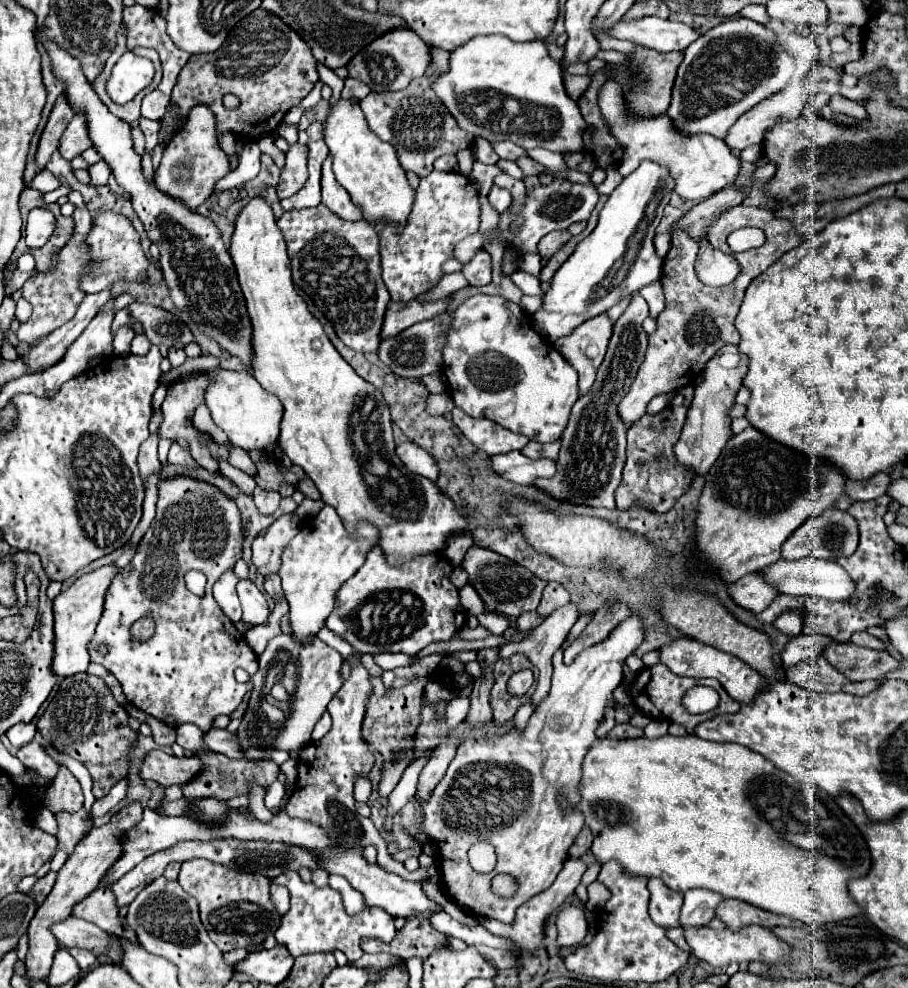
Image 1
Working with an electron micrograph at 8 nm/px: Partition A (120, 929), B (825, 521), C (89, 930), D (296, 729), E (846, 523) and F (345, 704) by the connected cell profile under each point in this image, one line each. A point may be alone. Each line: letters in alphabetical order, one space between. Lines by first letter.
A
B E
C
D
F

